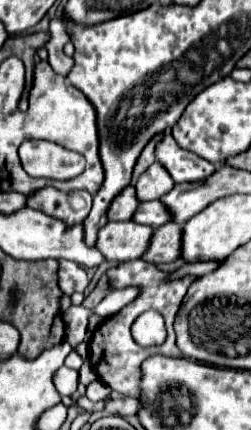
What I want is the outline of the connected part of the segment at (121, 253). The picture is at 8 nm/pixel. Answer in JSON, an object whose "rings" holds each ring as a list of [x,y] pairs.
{"rings":[[[107,222],[97,238],[97,248],[109,262],[139,260],[151,242],[155,228],[137,222]]]}

